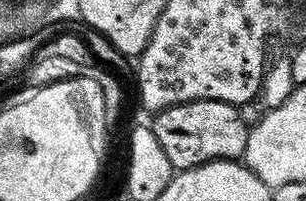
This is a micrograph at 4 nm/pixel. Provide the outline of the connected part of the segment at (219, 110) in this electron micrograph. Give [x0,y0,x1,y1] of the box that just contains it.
[149,101,249,170]

